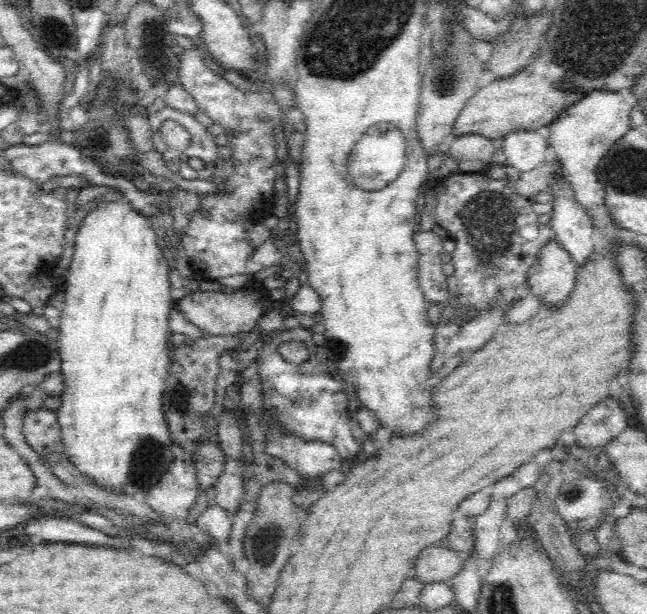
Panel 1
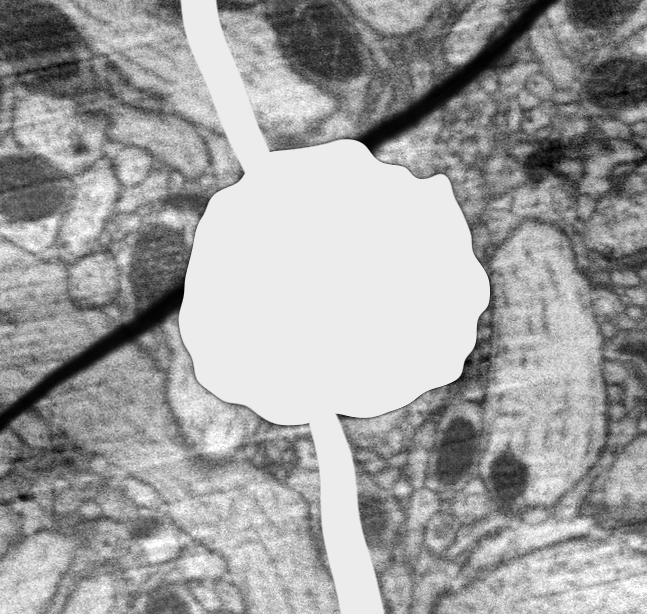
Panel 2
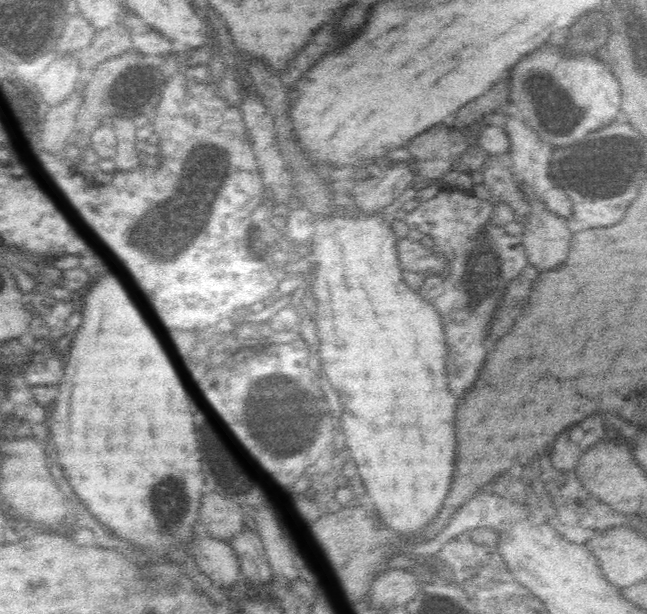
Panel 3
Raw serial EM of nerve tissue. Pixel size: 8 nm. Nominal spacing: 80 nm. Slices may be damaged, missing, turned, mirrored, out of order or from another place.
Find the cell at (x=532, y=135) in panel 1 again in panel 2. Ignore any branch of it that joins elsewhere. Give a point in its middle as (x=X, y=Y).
(x=131, y=165)

